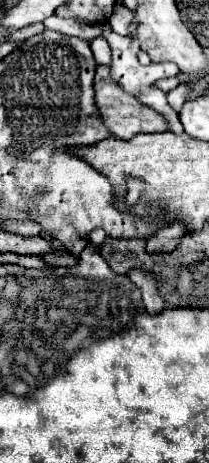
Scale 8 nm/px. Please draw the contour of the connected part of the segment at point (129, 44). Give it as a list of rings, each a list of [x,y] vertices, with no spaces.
[[[105,32],[103,38],[109,42],[111,46],[111,52],[113,52],[113,62],[111,62],[111,78],[121,84],[129,94],[133,94],[139,102],[143,102],[145,106],[151,106],[153,110],[161,112],[167,120],[169,120],[169,126],[173,132],[183,132],[183,126],[177,118],[177,112],[167,104],[167,98],[165,98],[165,92],[153,88],[153,82],[159,80],[159,78],[167,78],[167,76],[177,76],[179,74],[179,68],[173,66],[171,62],[169,64],[149,64],[149,66],[141,66],[139,60],[137,60],[137,52],[139,52],[139,42],[137,42],[137,36],[119,36],[115,32]]]

